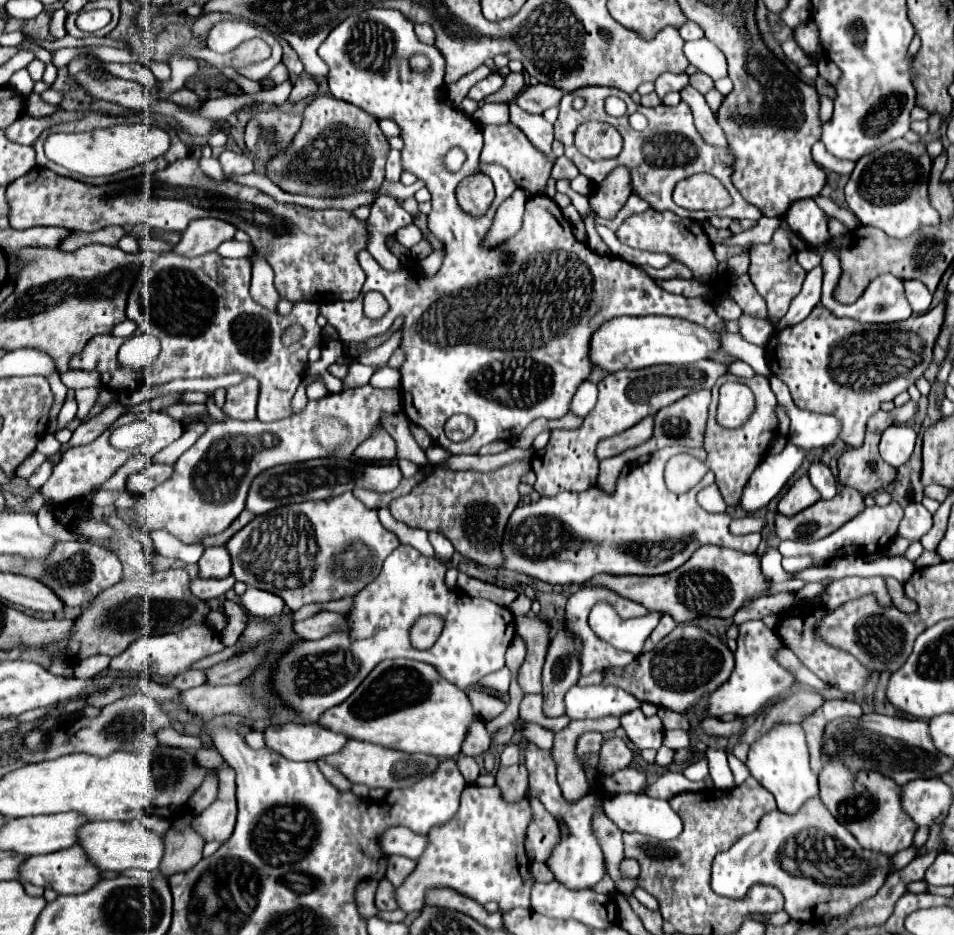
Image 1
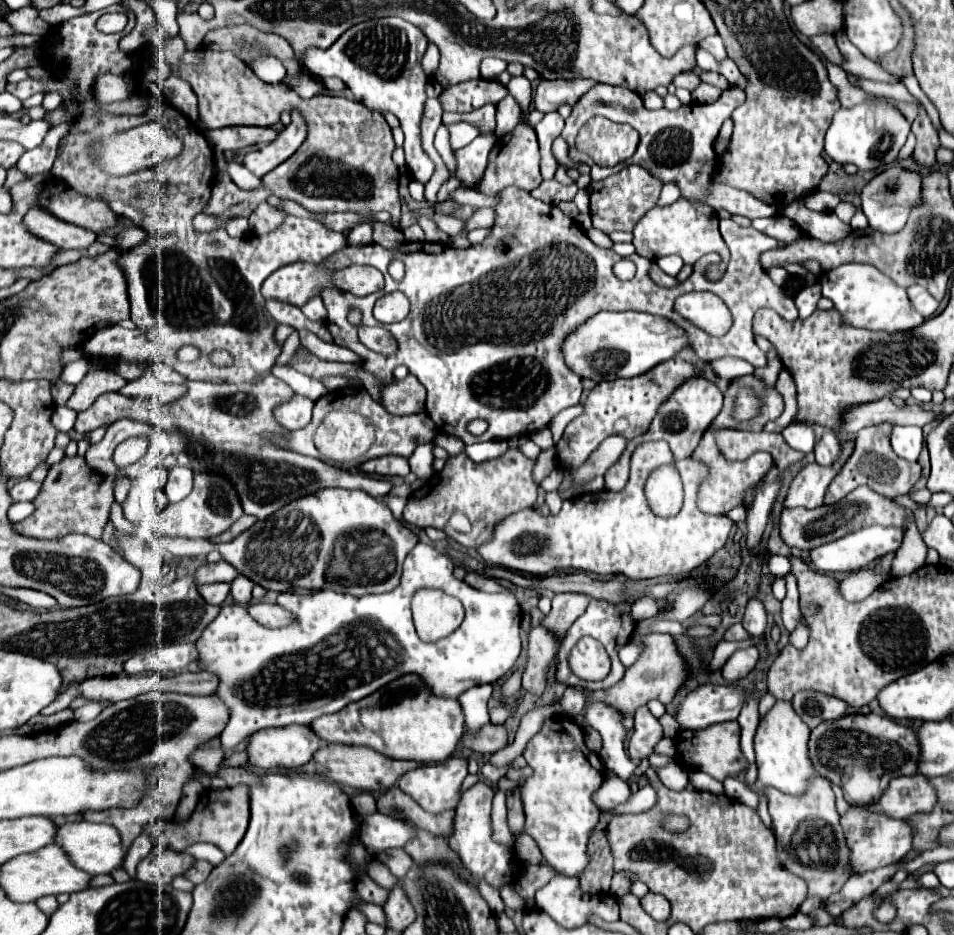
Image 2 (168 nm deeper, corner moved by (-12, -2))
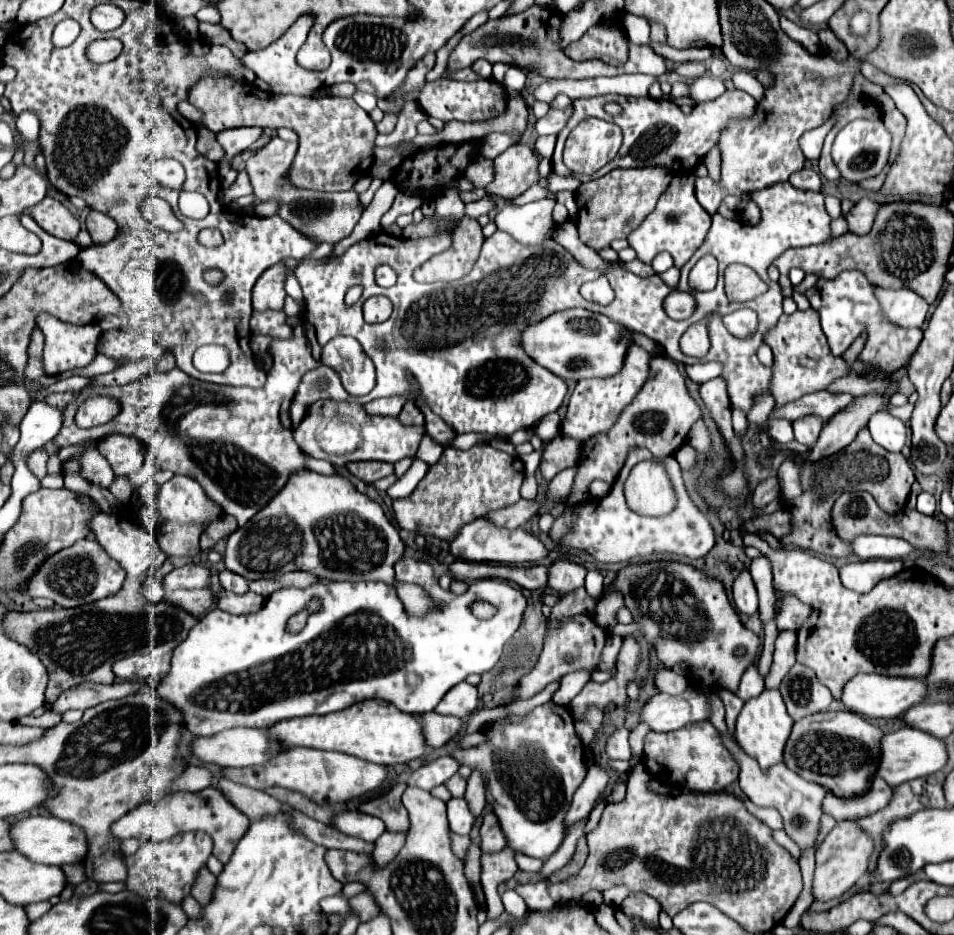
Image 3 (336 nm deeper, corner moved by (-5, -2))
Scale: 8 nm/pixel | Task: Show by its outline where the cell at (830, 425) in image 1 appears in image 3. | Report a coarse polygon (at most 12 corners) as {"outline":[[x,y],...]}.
{"outline":[[773,419],[769,435],[781,445],[795,439],[791,421]]}

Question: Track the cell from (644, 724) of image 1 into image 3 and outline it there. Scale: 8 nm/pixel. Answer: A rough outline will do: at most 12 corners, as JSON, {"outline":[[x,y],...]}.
{"outline":[[621,727],[605,741],[611,759],[631,759],[629,729]]}

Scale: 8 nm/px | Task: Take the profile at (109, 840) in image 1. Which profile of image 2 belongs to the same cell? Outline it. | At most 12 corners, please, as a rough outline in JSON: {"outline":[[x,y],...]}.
{"outline":[[62,823],[58,845],[88,875],[112,873],[126,849],[112,825]]}

